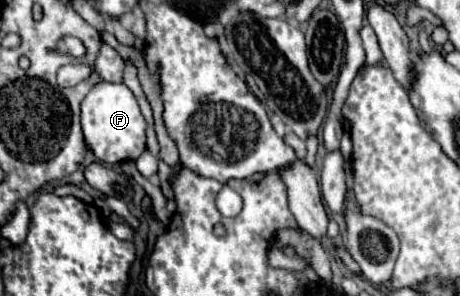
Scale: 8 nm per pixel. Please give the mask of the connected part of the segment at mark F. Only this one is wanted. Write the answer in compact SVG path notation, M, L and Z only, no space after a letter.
M96 83L82 101L82 133L86 145L94 155L108 163L118 165L124 161L134 161L146 151L146 121L140 113L140 107L126 85Z

